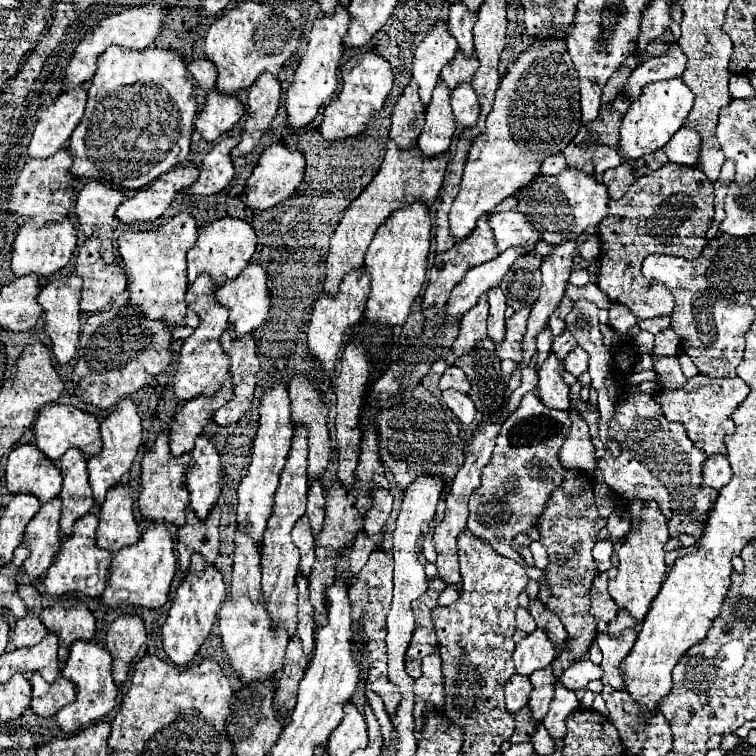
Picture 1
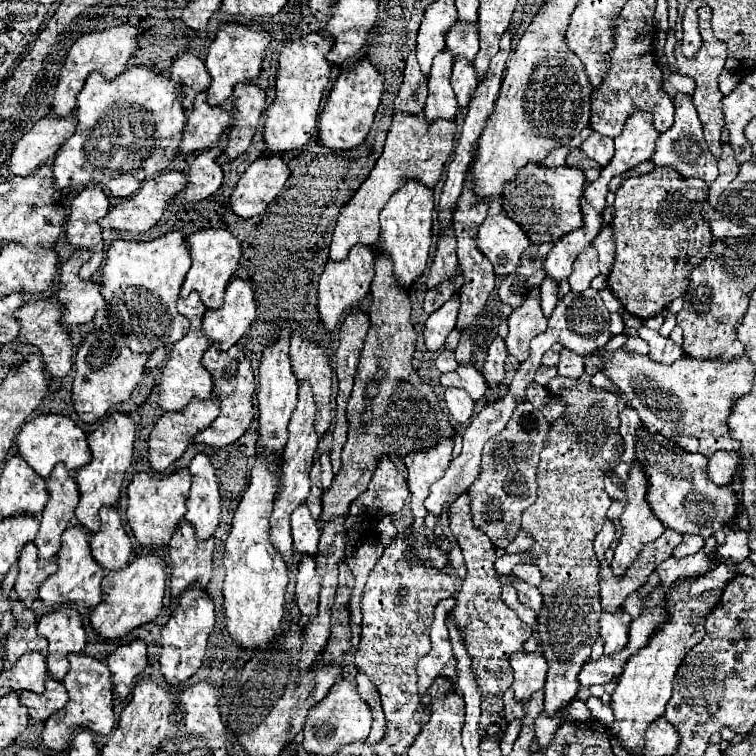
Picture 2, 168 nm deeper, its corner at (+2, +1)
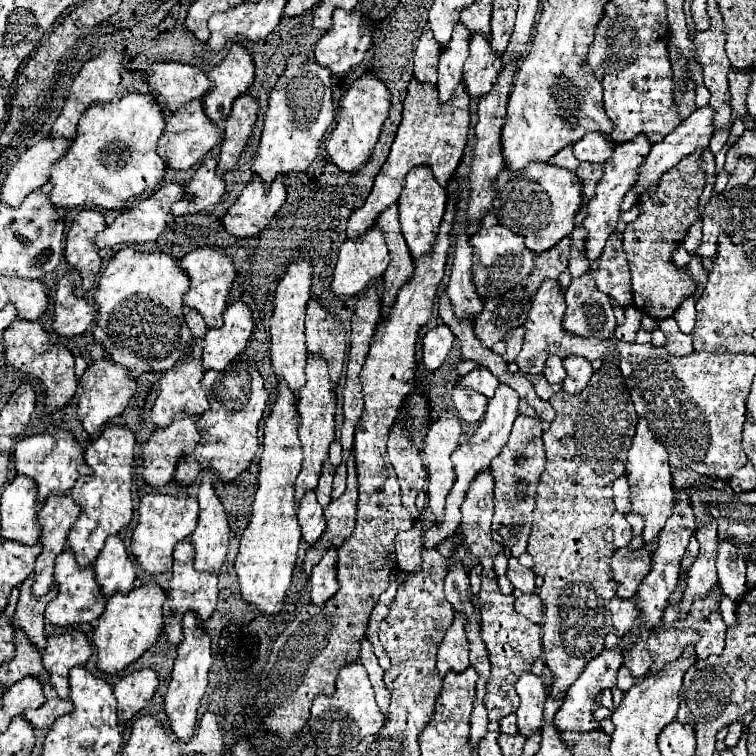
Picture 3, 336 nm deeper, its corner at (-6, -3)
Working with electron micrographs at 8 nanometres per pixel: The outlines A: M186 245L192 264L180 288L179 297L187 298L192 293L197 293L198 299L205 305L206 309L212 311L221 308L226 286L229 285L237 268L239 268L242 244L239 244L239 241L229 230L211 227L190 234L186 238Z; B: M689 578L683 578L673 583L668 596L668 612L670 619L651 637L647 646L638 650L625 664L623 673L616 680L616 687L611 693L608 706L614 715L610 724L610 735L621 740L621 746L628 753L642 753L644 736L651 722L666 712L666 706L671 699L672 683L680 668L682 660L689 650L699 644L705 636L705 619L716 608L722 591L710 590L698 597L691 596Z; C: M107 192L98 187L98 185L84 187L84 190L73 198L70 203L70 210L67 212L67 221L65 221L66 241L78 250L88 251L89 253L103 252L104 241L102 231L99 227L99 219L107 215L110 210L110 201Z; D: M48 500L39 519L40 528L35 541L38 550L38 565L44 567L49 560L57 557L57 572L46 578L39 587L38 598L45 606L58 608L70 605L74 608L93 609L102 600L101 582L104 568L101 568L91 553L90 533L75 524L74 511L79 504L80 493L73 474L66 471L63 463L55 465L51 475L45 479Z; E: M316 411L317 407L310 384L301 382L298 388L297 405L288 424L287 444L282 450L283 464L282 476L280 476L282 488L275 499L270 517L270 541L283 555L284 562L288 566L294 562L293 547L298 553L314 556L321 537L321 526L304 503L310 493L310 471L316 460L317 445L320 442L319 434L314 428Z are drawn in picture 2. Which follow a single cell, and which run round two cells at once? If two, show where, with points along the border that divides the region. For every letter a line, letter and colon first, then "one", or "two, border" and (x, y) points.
A: one
B: one
C: one
D: two, border (74, 524), (72, 523), (60, 536), (60, 546), (56, 551), (56, 556)
E: two, border (303, 503), (289, 517), (291, 543), (294, 546)

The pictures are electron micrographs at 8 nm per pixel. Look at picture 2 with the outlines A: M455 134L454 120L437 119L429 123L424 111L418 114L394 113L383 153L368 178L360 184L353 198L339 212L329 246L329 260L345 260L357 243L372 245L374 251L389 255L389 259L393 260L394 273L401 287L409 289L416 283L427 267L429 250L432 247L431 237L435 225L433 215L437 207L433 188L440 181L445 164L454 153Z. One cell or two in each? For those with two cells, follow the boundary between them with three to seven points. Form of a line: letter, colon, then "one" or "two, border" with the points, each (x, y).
A: two, border (432, 189), (414, 178), (409, 178), (403, 183), (379, 212), (379, 233), (373, 245)

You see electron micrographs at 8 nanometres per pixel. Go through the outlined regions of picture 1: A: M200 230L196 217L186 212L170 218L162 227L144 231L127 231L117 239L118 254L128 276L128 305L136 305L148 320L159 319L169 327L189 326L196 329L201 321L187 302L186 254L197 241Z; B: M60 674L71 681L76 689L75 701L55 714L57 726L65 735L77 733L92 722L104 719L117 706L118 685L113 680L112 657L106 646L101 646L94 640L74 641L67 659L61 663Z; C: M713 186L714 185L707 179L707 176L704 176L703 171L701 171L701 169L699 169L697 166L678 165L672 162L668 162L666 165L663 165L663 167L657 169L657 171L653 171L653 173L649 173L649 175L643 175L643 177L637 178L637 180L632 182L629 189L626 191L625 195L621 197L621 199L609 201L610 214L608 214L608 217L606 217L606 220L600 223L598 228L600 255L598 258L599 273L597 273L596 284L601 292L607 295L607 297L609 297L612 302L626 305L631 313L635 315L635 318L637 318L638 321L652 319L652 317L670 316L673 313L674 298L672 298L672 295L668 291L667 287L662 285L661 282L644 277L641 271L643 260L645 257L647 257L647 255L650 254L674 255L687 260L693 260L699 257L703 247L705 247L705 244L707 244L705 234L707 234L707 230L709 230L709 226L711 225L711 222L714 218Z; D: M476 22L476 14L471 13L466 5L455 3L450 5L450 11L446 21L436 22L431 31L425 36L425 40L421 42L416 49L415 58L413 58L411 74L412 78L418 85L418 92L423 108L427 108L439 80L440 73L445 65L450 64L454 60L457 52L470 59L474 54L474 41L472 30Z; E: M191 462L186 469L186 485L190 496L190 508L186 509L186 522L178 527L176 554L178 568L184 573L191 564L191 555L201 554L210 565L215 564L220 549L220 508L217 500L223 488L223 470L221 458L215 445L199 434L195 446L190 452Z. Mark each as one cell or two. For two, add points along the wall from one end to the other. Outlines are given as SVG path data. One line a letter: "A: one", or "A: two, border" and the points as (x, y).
A: one
B: one
C: one
D: two, border (446, 21), (447, 30), (455, 39), (458, 51)
E: two, border (216, 504), (203, 519), (190, 508)

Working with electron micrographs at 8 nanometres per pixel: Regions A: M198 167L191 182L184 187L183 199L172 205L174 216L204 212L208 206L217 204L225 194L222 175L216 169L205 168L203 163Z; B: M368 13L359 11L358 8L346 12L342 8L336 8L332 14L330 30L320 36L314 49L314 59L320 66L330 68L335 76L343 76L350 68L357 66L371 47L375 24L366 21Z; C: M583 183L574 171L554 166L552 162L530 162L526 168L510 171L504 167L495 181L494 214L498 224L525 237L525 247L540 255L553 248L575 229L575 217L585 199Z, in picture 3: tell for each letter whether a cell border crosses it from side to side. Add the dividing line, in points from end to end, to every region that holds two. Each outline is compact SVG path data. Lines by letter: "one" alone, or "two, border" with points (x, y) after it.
A: one
B: one
C: one

